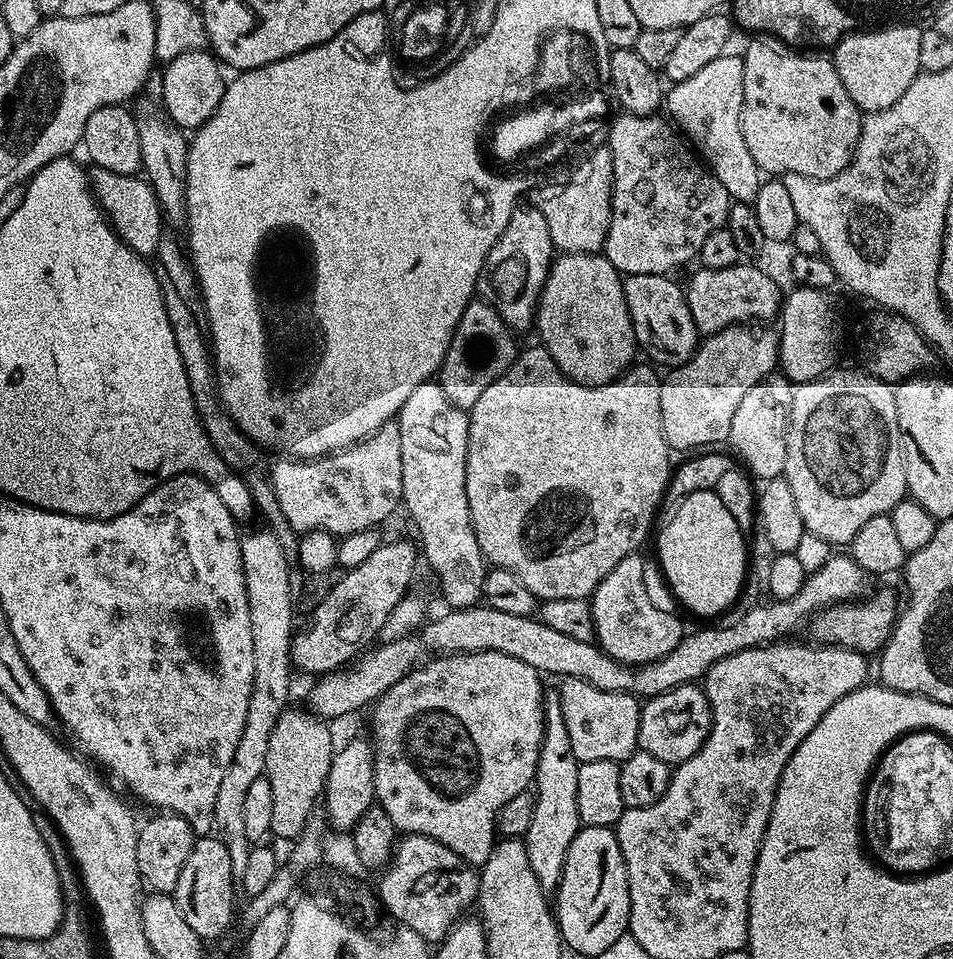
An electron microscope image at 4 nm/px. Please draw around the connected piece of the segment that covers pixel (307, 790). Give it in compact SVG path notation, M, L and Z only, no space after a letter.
M289 707L276 720L264 758L264 775L270 782L272 809L271 835L291 842L302 834L306 822L313 819L312 807L317 806L325 778L334 755L332 732L325 721L311 711Z

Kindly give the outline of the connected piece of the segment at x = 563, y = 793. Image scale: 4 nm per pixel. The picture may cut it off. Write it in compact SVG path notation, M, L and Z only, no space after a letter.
M545 695L544 737L540 743L540 757L534 781L536 805L533 807L529 828L522 837L526 846L526 858L530 858L530 870L534 870L534 878L538 878L545 894L555 893L560 885L570 842L574 842L582 827L578 814L580 766L580 761L574 758L574 750L570 750L570 734L566 734L566 721L562 718L559 695Z

